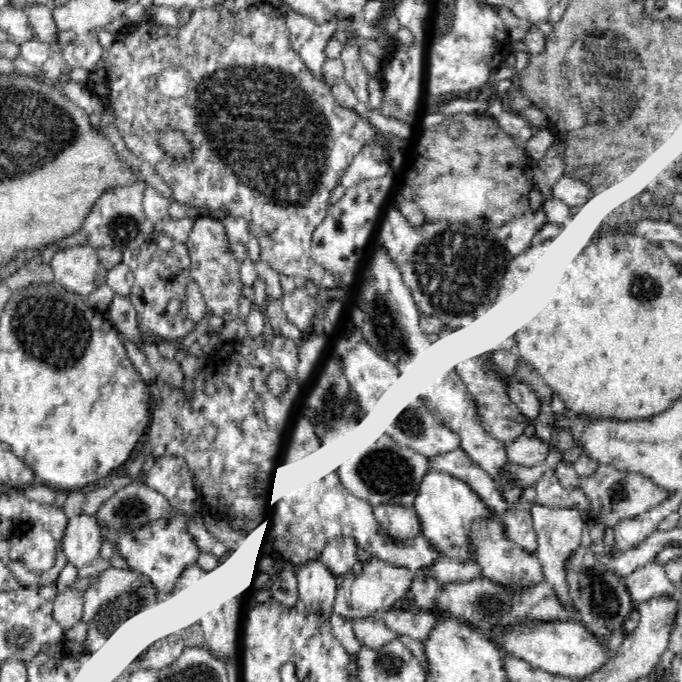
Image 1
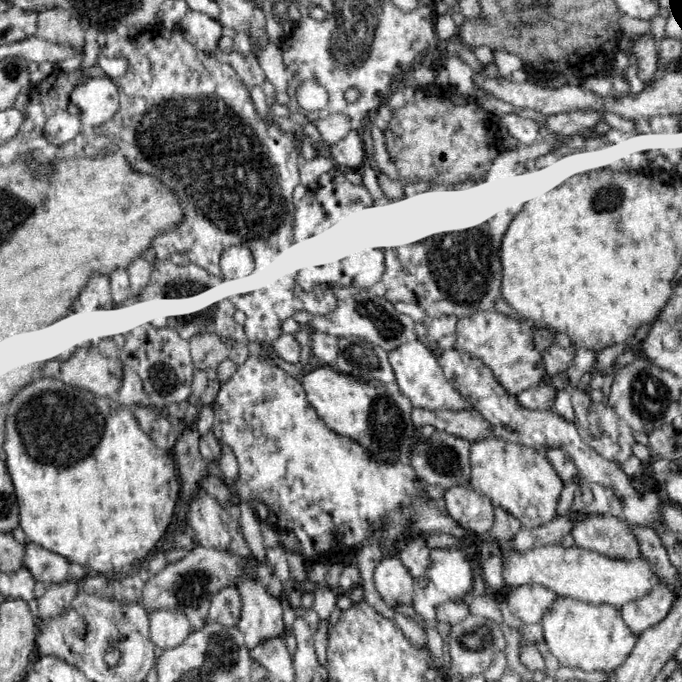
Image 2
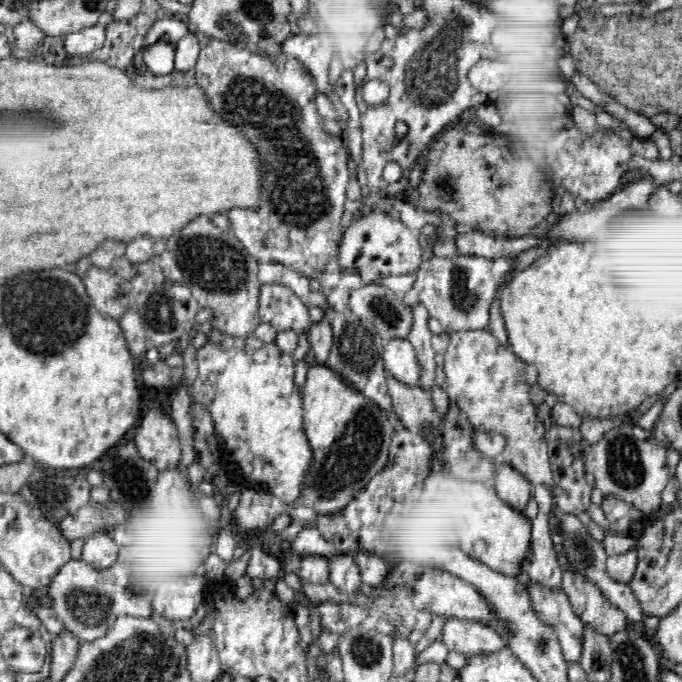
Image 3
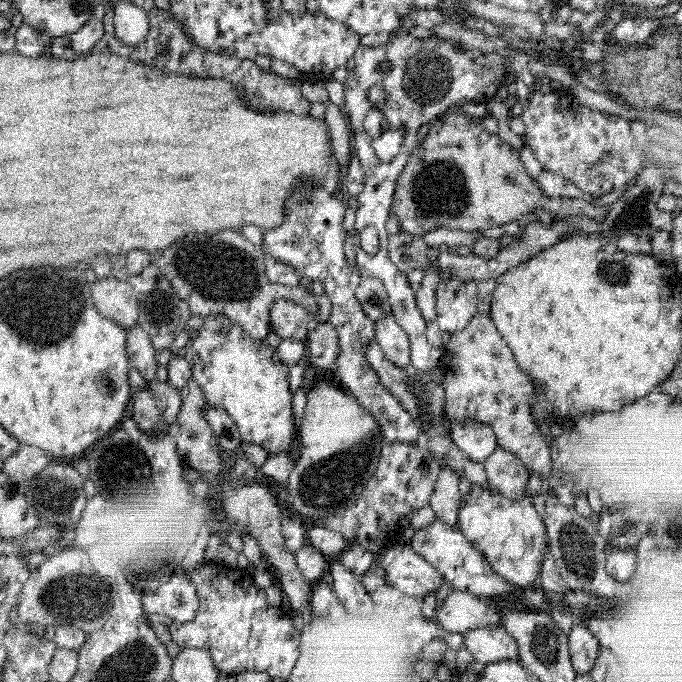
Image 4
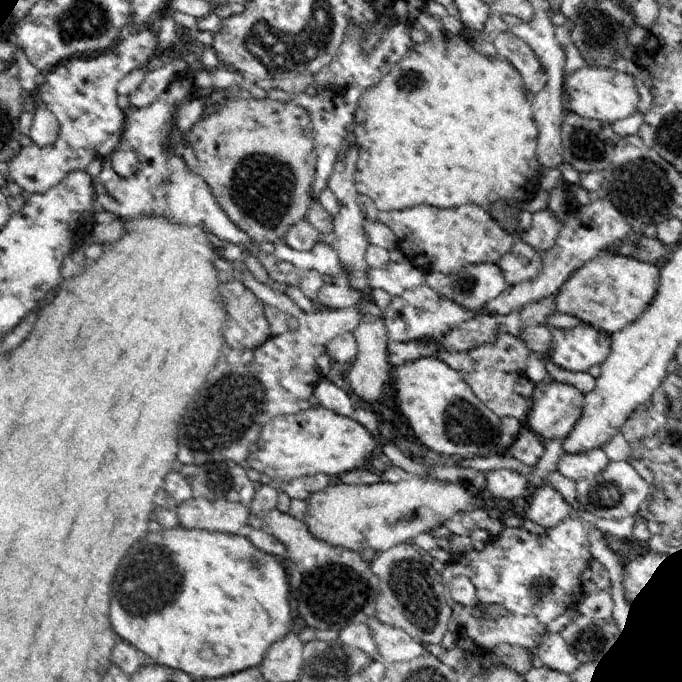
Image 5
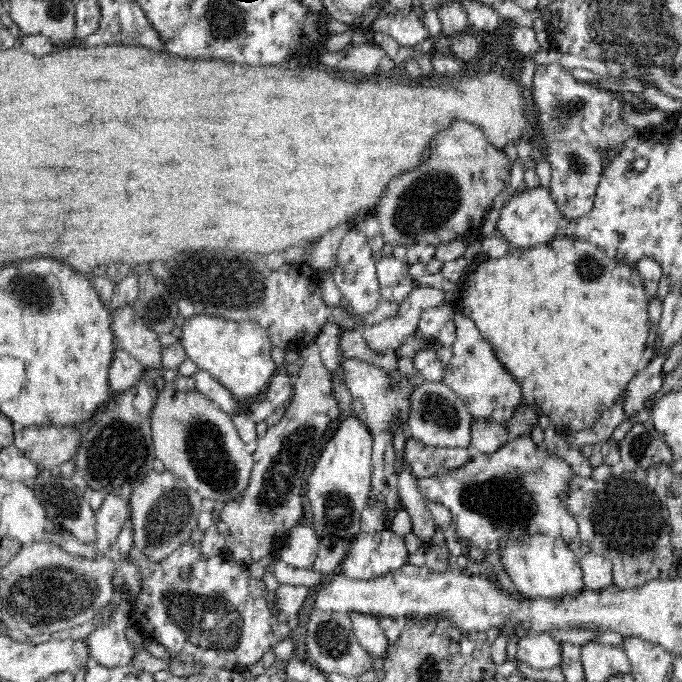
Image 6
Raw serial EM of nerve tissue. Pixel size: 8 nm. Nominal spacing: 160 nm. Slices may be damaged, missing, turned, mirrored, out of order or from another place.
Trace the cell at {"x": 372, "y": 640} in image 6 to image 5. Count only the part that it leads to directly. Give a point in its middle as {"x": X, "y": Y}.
{"x": 577, "y": 467}

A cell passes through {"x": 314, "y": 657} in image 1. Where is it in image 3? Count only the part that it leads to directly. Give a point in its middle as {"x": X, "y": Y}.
{"x": 255, "y": 636}

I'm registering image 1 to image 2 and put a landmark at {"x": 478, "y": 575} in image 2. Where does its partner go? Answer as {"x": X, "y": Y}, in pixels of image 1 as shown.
{"x": 393, "y": 595}

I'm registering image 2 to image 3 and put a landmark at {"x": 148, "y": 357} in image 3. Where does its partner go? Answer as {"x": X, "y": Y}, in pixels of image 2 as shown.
{"x": 164, "y": 422}

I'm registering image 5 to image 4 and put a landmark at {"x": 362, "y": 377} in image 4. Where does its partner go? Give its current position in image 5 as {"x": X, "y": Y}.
{"x": 383, "y": 341}

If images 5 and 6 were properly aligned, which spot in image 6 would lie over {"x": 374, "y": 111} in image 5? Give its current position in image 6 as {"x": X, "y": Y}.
{"x": 556, "y": 252}

